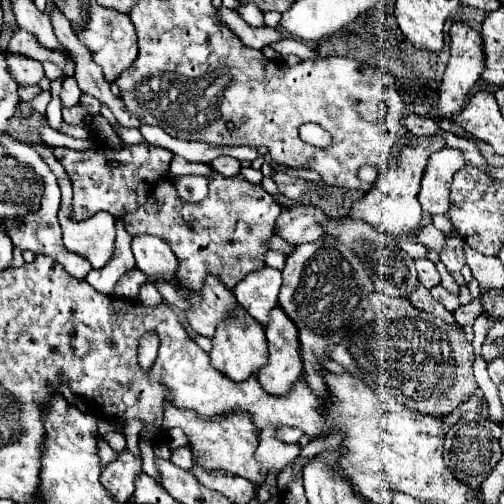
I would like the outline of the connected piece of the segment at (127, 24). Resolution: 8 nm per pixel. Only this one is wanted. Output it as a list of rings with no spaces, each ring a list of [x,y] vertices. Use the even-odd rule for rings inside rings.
[[[91,1],[89,19],[85,27],[77,31],[77,37],[91,51],[93,61],[101,65],[103,75],[109,83],[125,69],[129,69],[137,57],[137,35],[135,35],[135,27],[131,25],[131,19],[123,17],[121,13],[111,13],[111,9],[103,9],[97,1]]]

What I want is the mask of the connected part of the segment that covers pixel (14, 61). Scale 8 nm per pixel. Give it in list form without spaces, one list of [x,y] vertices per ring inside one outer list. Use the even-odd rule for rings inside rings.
[[[9,55],[7,63],[11,65],[11,73],[15,73],[15,81],[19,81],[19,85],[39,85],[43,79],[43,67],[39,61]]]

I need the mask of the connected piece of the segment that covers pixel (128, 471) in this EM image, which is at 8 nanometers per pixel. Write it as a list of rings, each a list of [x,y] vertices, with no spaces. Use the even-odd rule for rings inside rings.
[[[127,447],[117,451],[115,461],[102,468],[100,481],[119,501],[127,501],[135,493],[135,479],[141,475],[141,457],[133,455]]]

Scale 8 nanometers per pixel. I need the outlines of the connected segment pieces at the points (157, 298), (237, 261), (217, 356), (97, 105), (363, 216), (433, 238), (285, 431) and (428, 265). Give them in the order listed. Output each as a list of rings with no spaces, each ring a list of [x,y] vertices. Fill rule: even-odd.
[[[145,281],[145,287],[139,287],[139,301],[143,305],[157,305],[157,303],[163,301],[163,297],[157,291],[157,287],[155,287],[153,281]]]
[[[149,143],[139,145],[123,145],[119,153],[113,153],[107,149],[107,153],[99,151],[73,151],[67,147],[55,147],[53,155],[63,163],[69,177],[73,179],[73,207],[71,217],[83,221],[93,217],[99,211],[107,211],[113,217],[123,219],[125,229],[135,235],[157,235],[177,255],[179,261],[179,281],[187,283],[193,291],[203,289],[207,275],[219,275],[219,279],[233,289],[239,281],[243,281],[245,275],[263,269],[265,267],[265,253],[267,253],[267,241],[275,235],[275,223],[281,215],[281,205],[271,197],[261,185],[253,185],[245,181],[241,175],[235,177],[221,177],[215,175],[209,179],[209,195],[201,203],[183,203],[177,197],[177,191],[173,187],[173,175],[169,175],[169,161],[171,151],[163,147],[155,147]],[[107,159],[117,159],[121,165],[117,169],[111,169],[107,165]]]
[[[239,307],[239,317],[219,323],[217,333],[213,337],[213,349],[209,351],[209,357],[211,357],[211,365],[233,381],[245,381],[247,377],[257,375],[257,371],[263,365],[267,365],[267,359],[269,359],[263,325],[247,317],[247,313]]]
[[[82,93],[80,97],[80,104],[89,112],[91,115],[99,114],[101,109],[101,102],[90,95]]]
[[[415,139],[407,145],[397,147],[393,159],[389,161],[387,169],[383,169],[373,183],[373,187],[351,205],[351,211],[347,215],[349,221],[363,221],[379,229],[381,233],[393,235],[395,239],[409,237],[415,229],[419,229],[422,219],[422,208],[417,201],[417,193],[420,191],[421,177],[427,167],[429,155],[433,153],[433,139]]]
[[[425,225],[423,229],[419,229],[419,233],[415,233],[415,239],[427,245],[427,249],[435,249],[435,251],[443,251],[445,245],[445,235],[433,225]]]
[[[279,427],[277,429],[277,437],[283,441],[283,443],[289,443],[289,445],[295,445],[305,433],[299,429],[299,427]]]
[[[417,259],[415,261],[415,267],[419,271],[419,283],[427,289],[433,289],[435,285],[441,283],[441,277],[439,277],[439,271],[435,267],[435,263],[431,259]]]

